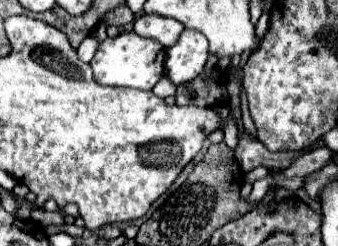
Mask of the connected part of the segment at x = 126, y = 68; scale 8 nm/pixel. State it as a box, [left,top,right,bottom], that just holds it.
[90,31,166,89]

